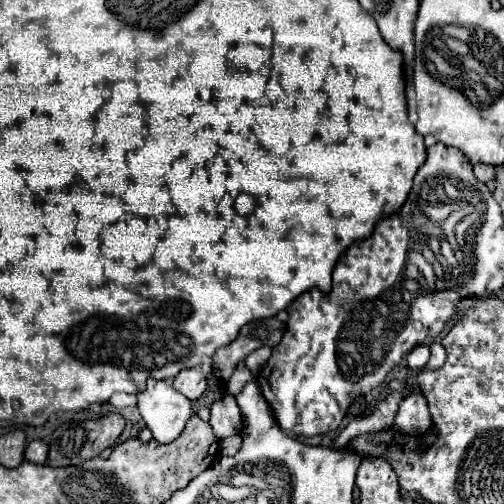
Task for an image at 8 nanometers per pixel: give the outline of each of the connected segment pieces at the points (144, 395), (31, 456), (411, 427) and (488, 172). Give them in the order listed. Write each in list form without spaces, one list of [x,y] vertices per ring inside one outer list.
[[[152,377],[146,381],[146,387],[138,391],[138,409],[146,427],[152,431],[154,439],[162,443],[174,441],[182,433],[186,421],[192,415],[192,403],[172,387],[172,381],[158,381]]]
[[[40,439],[28,443],[28,447],[26,447],[26,451],[24,451],[24,459],[26,459],[26,461],[44,465],[44,463],[46,463],[46,457],[48,457],[48,445],[46,445],[46,443],[42,443]]]
[[[410,393],[406,399],[402,399],[394,427],[404,433],[424,433],[432,425],[430,411],[426,397],[420,393]]]
[[[478,164],[474,166],[473,171],[477,179],[485,184],[495,178],[495,170],[492,165]]]

